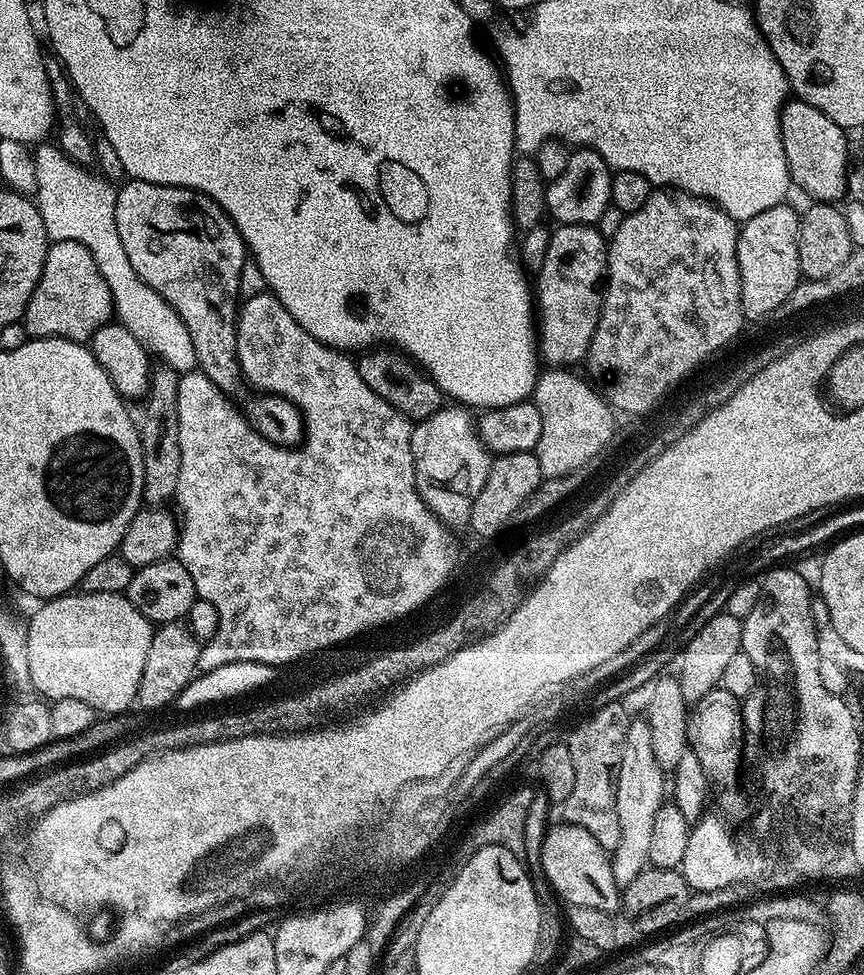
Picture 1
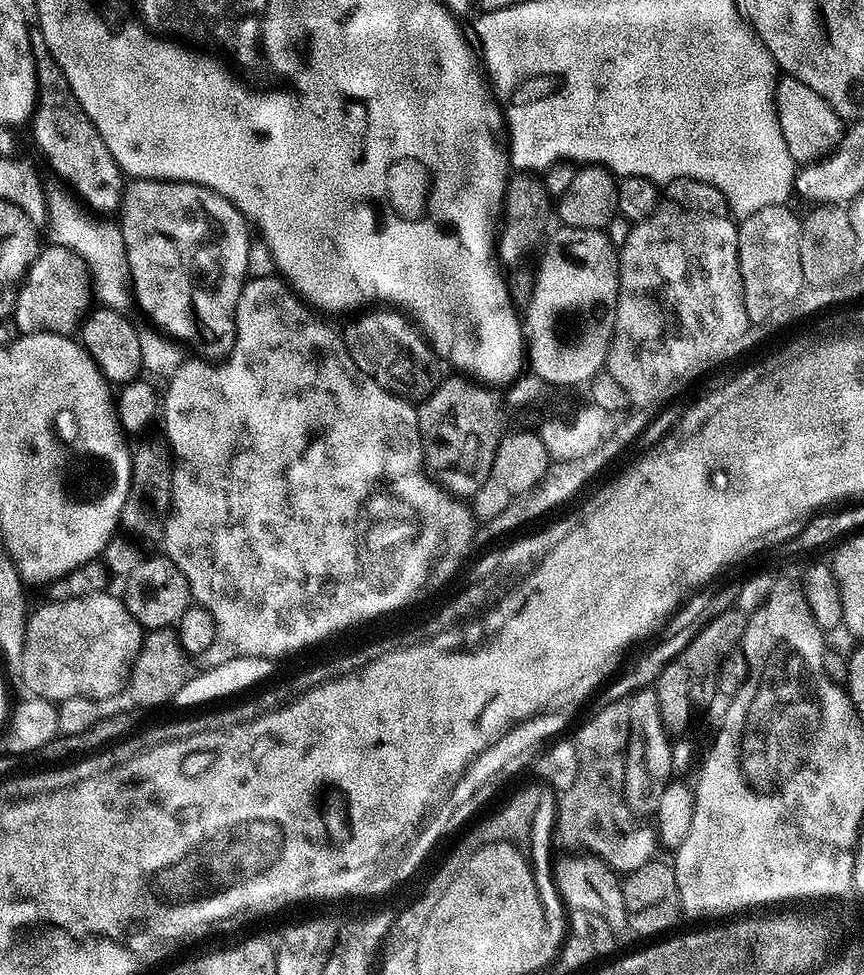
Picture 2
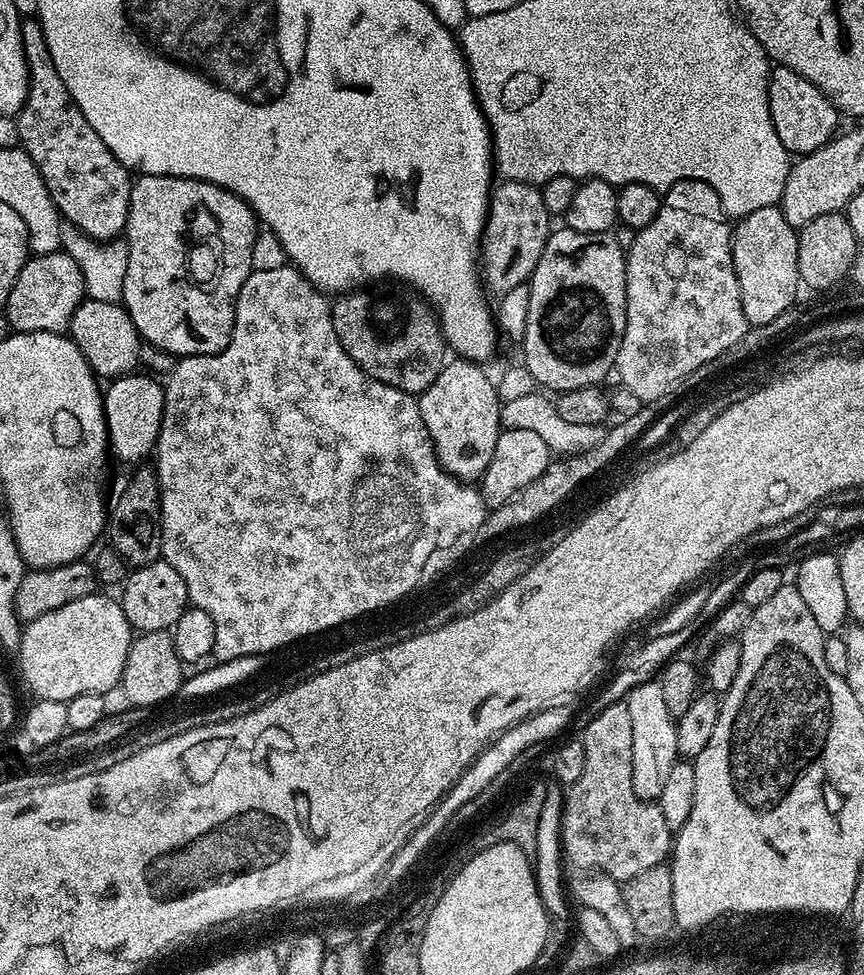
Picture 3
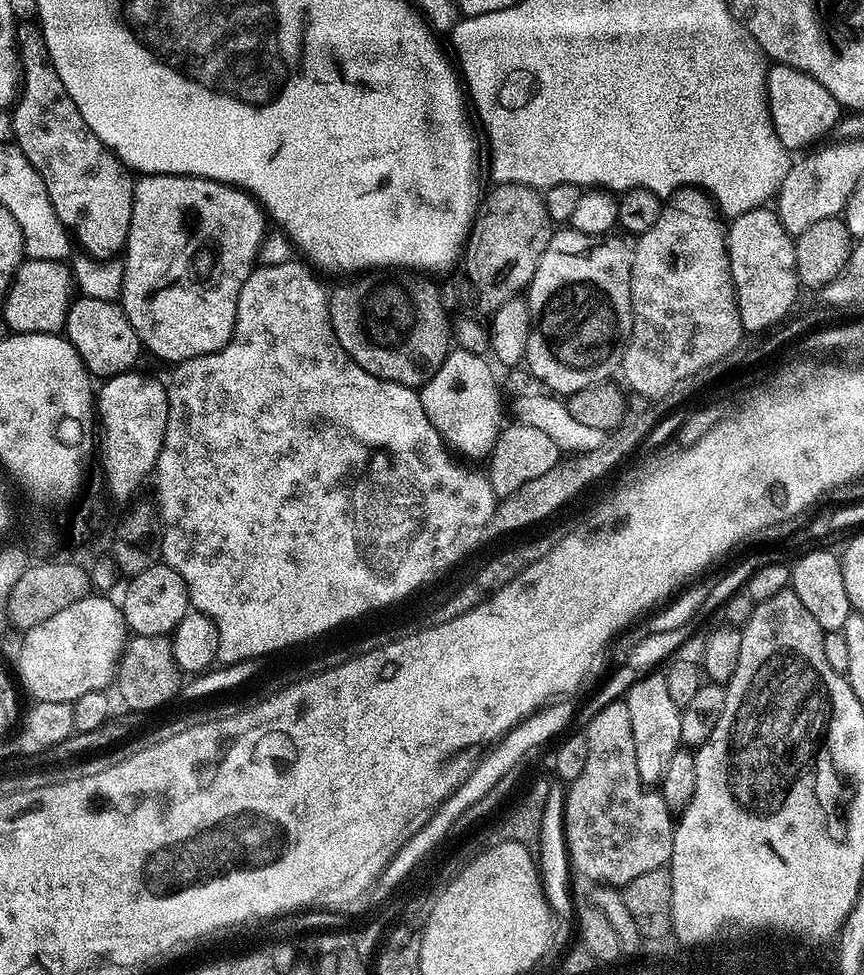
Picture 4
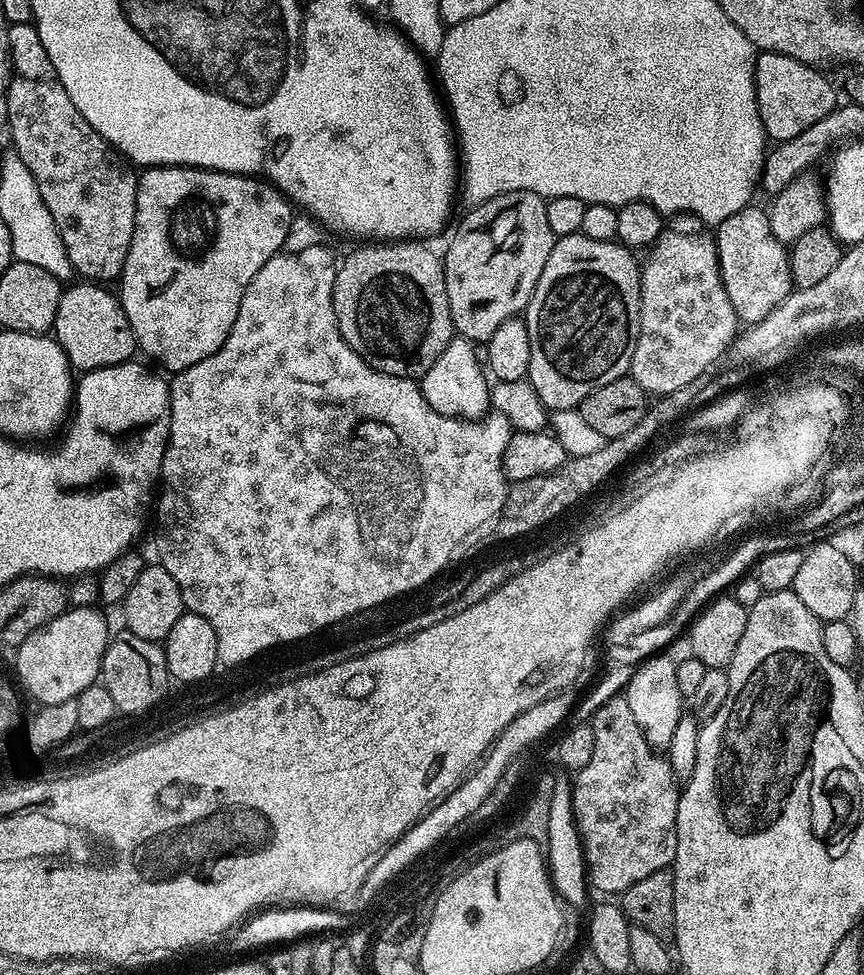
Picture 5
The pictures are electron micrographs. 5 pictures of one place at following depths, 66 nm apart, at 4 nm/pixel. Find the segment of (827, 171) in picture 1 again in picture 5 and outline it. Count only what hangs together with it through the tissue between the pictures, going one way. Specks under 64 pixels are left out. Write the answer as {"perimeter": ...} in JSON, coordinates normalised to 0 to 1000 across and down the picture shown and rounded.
{"perimeter":[[[888,51],[881,52],[875,59],[875,99],[877,101],[877,117],[884,126],[885,136],[895,139],[895,145],[913,144],[928,133],[942,129],[949,120],[958,119],[969,110],[968,94],[963,86],[953,78],[948,69],[929,66],[910,55],[900,55]]]}

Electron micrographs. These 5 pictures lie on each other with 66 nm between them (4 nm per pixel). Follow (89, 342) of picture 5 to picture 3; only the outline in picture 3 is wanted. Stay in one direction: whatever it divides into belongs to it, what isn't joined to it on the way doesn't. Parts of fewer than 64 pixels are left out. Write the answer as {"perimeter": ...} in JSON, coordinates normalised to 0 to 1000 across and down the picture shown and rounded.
{"perimeter":[[[98,306],[86,318],[81,347],[100,367],[112,387],[138,388],[159,381],[164,350],[142,311],[127,311]]]}

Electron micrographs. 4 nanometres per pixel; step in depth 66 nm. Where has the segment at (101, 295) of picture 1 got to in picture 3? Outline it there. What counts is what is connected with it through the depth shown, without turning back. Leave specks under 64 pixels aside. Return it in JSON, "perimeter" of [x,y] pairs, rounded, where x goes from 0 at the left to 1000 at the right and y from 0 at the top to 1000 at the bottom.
{"perimeter":[[[73,256],[38,262],[25,273],[12,297],[7,323],[19,341],[74,343],[82,337],[86,318],[98,304],[96,279],[86,265]]]}

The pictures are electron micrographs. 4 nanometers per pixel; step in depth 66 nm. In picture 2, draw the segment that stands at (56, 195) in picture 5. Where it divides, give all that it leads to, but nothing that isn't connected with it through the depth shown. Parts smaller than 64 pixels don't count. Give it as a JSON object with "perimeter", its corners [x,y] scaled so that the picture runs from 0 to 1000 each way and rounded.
{"perimeter":[[[38,28],[32,38],[42,69],[42,114],[36,121],[35,132],[47,158],[67,179],[84,189],[84,196],[96,206],[103,205],[108,209],[108,214],[133,214],[146,188],[139,171],[127,158],[118,137],[113,137],[109,125],[104,125],[90,101],[81,92],[81,84],[76,84],[72,68],[67,68],[63,55],[58,55],[58,47],[53,47],[46,28]]]}

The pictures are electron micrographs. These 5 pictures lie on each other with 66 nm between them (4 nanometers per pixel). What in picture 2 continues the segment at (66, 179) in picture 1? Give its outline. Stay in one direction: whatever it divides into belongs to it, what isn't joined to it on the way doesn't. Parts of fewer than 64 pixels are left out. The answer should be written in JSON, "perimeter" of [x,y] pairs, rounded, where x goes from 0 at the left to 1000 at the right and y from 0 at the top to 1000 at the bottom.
{"perimeter":[[[58,193],[54,196],[53,229],[56,228],[59,236],[57,247],[83,255],[96,265],[106,282],[110,307],[119,315],[145,321],[149,319],[150,312],[154,313],[155,302],[152,297],[149,265],[146,264],[145,249],[138,231],[133,227],[111,224],[110,218],[101,219],[95,213],[97,211],[94,206],[84,198],[79,195],[78,197],[69,193]]]}

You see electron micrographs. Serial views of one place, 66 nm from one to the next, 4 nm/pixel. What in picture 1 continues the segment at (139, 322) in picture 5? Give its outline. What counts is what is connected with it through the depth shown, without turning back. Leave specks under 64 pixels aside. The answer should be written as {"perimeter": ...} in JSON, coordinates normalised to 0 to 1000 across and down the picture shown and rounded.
{"perimeter":[[[154,184],[147,188],[138,190],[132,211],[132,223],[141,253],[146,255],[146,265],[150,265],[150,273],[155,273],[160,285],[164,285],[164,289],[179,297],[208,323],[211,330],[215,330],[220,351],[225,351],[230,381],[236,382],[256,402],[269,404],[280,394],[278,373],[273,369],[273,330],[275,307],[279,305],[277,287],[285,266],[282,246],[271,228],[242,201],[200,189]]]}

